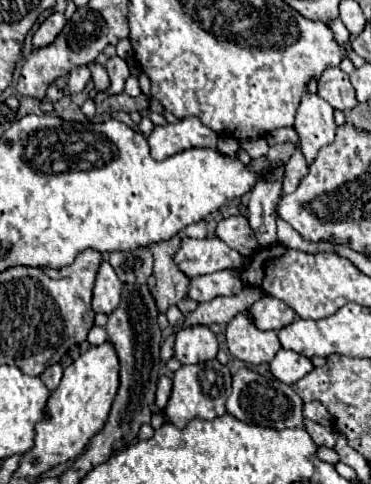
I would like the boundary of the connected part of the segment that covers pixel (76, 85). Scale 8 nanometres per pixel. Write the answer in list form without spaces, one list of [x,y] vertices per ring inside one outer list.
[[[81,66],[81,68],[75,68],[71,74],[69,74],[69,90],[71,94],[79,94],[83,92],[83,88],[87,86],[91,74],[89,74],[89,68],[87,66]]]

